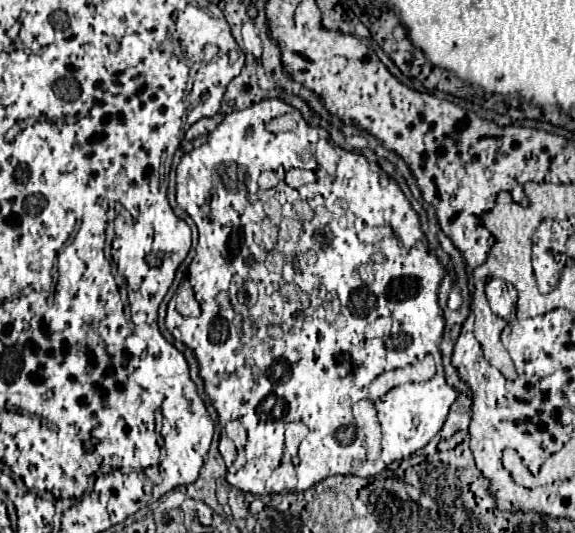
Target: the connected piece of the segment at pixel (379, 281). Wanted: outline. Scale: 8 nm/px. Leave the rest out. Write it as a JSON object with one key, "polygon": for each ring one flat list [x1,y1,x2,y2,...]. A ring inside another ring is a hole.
{"polygon":[[263,99,263,101,259,101,259,103,255,103,255,105,251,105,251,107,247,107,247,109,243,109,243,111,233,111,233,113,229,113,229,115,225,115,225,119,213,129,213,133,209,135,209,139,207,139,207,143,203,143,201,147,197,147,197,149,193,149,193,153,189,151,187,155,183,155,183,159,181,159,181,163,179,163,179,167,177,167,177,203,179,203,179,207,183,207,187,213,189,213,189,217,195,221,195,225,197,225,197,229,199,229,199,243,197,243,197,249,195,249,195,257,193,257,193,261,191,261,191,265,189,265,189,271,187,271,187,279,181,282,180,290,179,287,176,292,176,308,178,311,167,311,167,319,165,319,165,325,167,325,167,329,173,333,173,337,177,339,177,341,183,341,189,349,193,349,193,353,195,353,195,357,197,357,197,361,199,361,199,373,201,373,201,377,203,377,203,381,205,381,205,393,209,395,209,399,213,401,213,407,215,407,215,411,217,411,217,415,219,415,219,425,225,429,225,423,229,423,231,419,239,419,243,425,245,425,245,429,247,429,247,435,249,435,249,441,247,441,247,465,243,467,243,469,239,469,239,471,235,471,233,469,233,461,235,461,235,447,231,447,231,441,227,441,225,439,225,433,221,435,221,445,219,445,219,451,221,451,221,455,223,455,223,459,225,459,225,463,227,463,227,481,233,485,233,487,237,487,237,489,241,489,241,491,251,491,253,495,263,495,265,493,265,483,267,483,267,479,271,477,271,473,281,465,281,459,283,459,283,451,285,451,285,425,287,423,305,423,307,427,309,427,309,433,305,435,305,439,301,441,301,445,299,445,299,451,297,451,297,461,291,461,291,465,295,467,295,471,297,471,297,477,299,477,299,483,297,483,297,487,295,487,295,491,305,491,305,489,309,489,309,487,313,487,313,485,317,485,317,483,321,483,323,479,327,479,327,477,331,477,331,475,357,475,357,477,371,477,371,475,377,475,377,473,381,473,389,463,393,463,393,461,397,461,397,459,403,459,403,457,409,457,411,453,415,453,417,449,421,449,421,447,425,447,437,433,439,433,439,429,443,427,443,423,445,423,445,419,447,419,447,411,449,411,449,407,451,407,451,403,455,403,455,399,459,397,459,391,455,391,453,387,449,387,447,385,447,381,445,381,445,375,443,375,443,363,441,363,441,351,439,351,439,345,441,345,441,339,443,339,443,331,445,331,445,315,443,315,443,309,441,309,441,305,439,305,439,285,441,285,441,281,445,279,445,275,447,275,447,267,437,259,437,255,433,255,431,251,429,251,429,241,427,241,427,237,425,237,425,233,421,231,421,219,419,219,419,213,411,207,411,203,407,201,407,197,403,195,403,191,399,189,399,185,397,185,397,181,393,179,391,181,391,177,377,165,377,163,373,163,373,161,369,161,365,155,361,155,361,153,354,153,346,151,343,154,343,157,339,159,338,164,338,155,336,150,331,142,330,139,320,139,317,142,316,147,316,161,318,164,325,169,325,171,329,174,335,174,335,177,331,179,327,179,327,177,319,177,319,179,315,179,314,176,317,175,317,171,312,172,303,169,291,169,287,171,287,167,283,167,283,163,281,163,281,159,287,159,287,139,291,139,291,137,295,137,295,139,311,139,311,127,305,123,305,119,303,119,303,115,295,109,295,107,291,107,289,103,285,103,283,99],[215,195,215,215,211,215,211,197],[217,251,219,251,219,257,223,259,223,261,227,261,227,263,219,263,217,261],[361,379,374,379,371,384,369,385,369,395,368,401,373,400,375,397,380,397,386,394,389,390,391,390,391,395,385,395,383,399,381,399,381,407,379,407,379,429,381,429,381,441,379,441,379,449,377,451,371,451,371,447,369,447,369,441,367,441,367,437,363,435,363,433,359,433,359,429,357,429,357,425,367,425,367,424,355,424,355,417,353,417,353,413,355,415,355,403,360,401,356,404,357,407,357,414,359,416,359,420,363,415,369,415,370,413,366,406,368,405,368,401,361,402]]}

